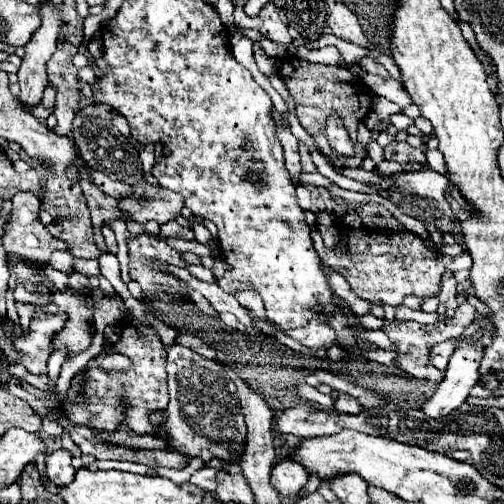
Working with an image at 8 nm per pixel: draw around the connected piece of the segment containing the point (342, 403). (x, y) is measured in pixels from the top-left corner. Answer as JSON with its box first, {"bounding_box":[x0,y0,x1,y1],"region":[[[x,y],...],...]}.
{"bounding_box":[335,394,361,414],"region":[[[339,394],[339,398],[335,400],[335,408],[341,412],[351,412],[351,414],[357,414],[361,410],[359,402],[349,394]]]}

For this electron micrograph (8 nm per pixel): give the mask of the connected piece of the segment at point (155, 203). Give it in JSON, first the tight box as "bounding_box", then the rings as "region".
{"bounding_box":[119,180,183,224],"region":[[[143,180],[133,186],[133,198],[121,200],[119,206],[127,210],[135,222],[143,224],[147,220],[155,220],[165,224],[179,216],[183,202],[179,194],[169,194],[169,190]]]}

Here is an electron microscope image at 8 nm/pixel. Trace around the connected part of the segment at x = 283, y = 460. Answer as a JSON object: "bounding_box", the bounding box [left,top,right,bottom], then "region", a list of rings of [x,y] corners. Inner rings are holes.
{"bounding_box":[271,456,307,496],"region":[[[281,456],[271,472],[271,486],[283,496],[295,496],[307,484],[307,468],[289,456]]]}

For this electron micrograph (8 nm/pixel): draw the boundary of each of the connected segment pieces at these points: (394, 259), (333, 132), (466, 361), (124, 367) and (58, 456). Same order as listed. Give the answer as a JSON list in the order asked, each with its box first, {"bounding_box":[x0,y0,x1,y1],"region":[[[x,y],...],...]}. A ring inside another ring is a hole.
[{"bounding_box":[313,198,472,308],"region":[[[335,198],[335,200],[349,206],[347,216],[343,218],[341,226],[343,226],[343,232],[353,232],[353,236],[359,236],[357,250],[351,252],[349,246],[341,246],[333,252],[333,250],[327,250],[320,241],[313,241],[313,246],[319,254],[319,258],[323,262],[327,262],[333,270],[343,274],[347,278],[347,282],[351,284],[353,292],[363,300],[369,300],[374,305],[387,304],[394,308],[403,304],[404,298],[408,295],[427,300],[427,298],[433,298],[439,294],[441,274],[445,268],[456,272],[470,269],[472,266],[472,258],[467,252],[454,257],[433,254],[417,234],[405,230],[391,216],[391,212],[387,212],[381,206],[363,206],[361,208],[359,204],[343,202],[339,198]],[[375,216],[383,216],[383,218],[375,218]],[[367,228],[387,230],[387,236],[371,236],[367,232]]]},{"bounding_box":[325,112,355,158],"region":[[[331,112],[327,118],[327,128],[325,128],[325,136],[329,140],[329,146],[341,156],[341,158],[351,158],[355,156],[353,150],[353,142],[349,138],[349,130],[345,128],[343,120],[337,116],[337,112]]]},{"bounding_box":[423,338,483,420],"region":[[[457,338],[457,348],[449,360],[445,378],[439,382],[435,394],[423,404],[423,412],[429,418],[441,420],[469,398],[471,388],[479,384],[479,362],[483,350],[483,344]]]},{"bounding_box":[95,344,131,372],"region":[[[105,344],[103,350],[95,356],[95,360],[99,362],[99,366],[107,372],[127,372],[131,368],[131,360],[125,358],[123,354],[117,354],[113,350],[113,344]]]},{"bounding_box":[47,448,75,484],"region":[[[59,448],[47,456],[47,476],[53,484],[69,484],[75,478],[75,468],[71,464],[73,456],[69,450]]]}]

